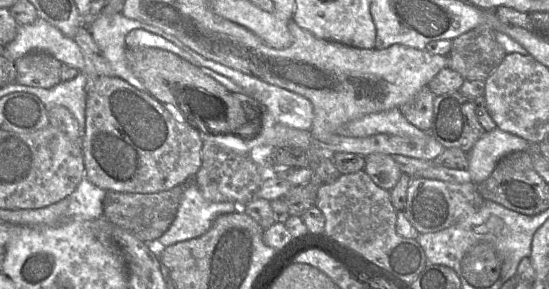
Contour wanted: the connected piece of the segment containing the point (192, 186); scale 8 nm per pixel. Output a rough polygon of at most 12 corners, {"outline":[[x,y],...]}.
{"outline":[[189,183],[170,228],[145,243],[165,247],[203,235],[235,202],[207,200]]}

